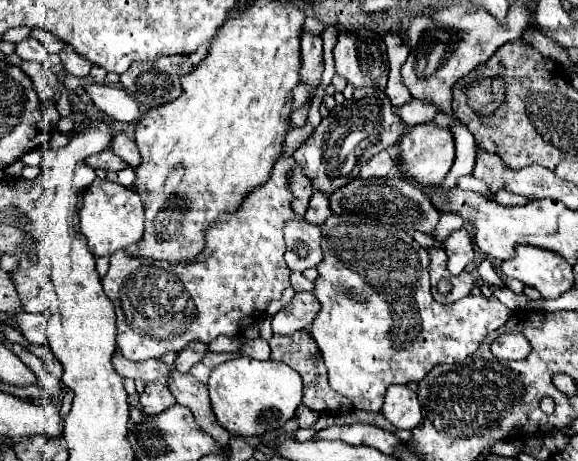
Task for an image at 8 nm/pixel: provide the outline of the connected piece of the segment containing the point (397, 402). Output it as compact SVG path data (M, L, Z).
M388 386L382 414L398 430L414 430L422 420L422 408L416 392L408 386Z

